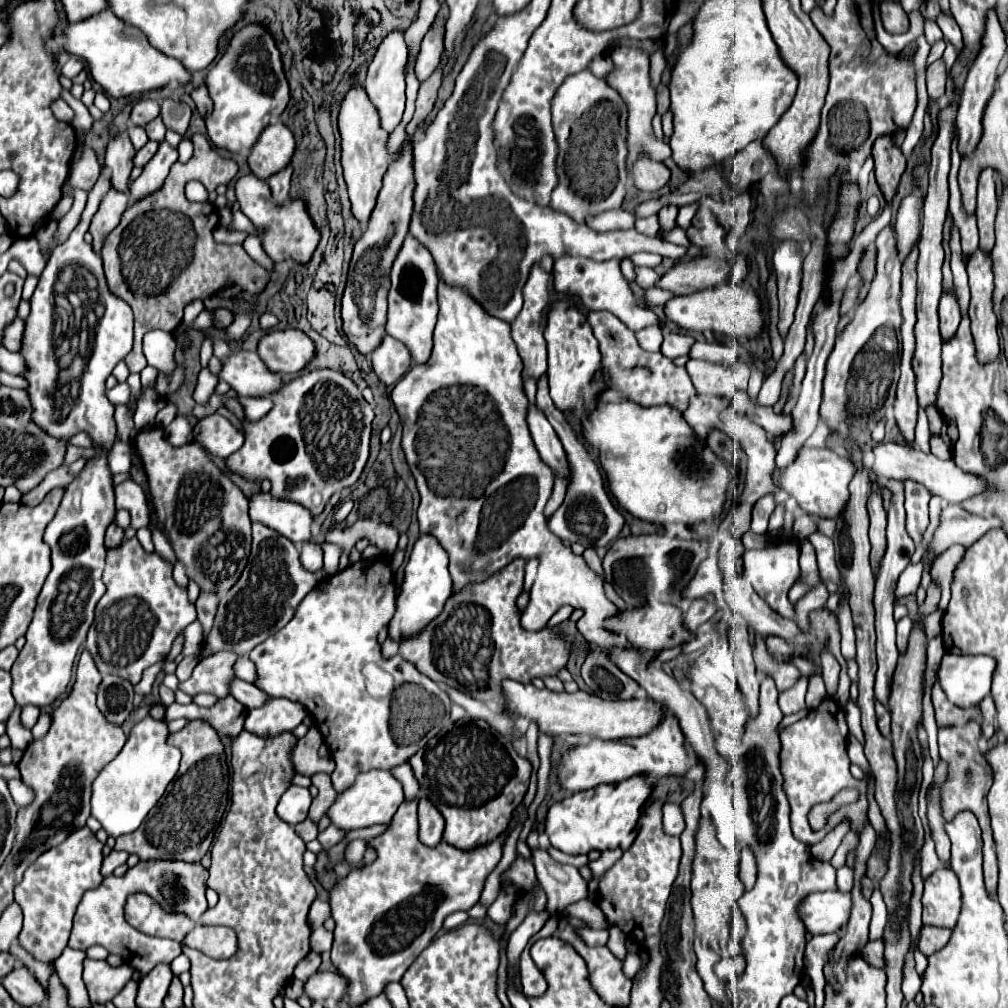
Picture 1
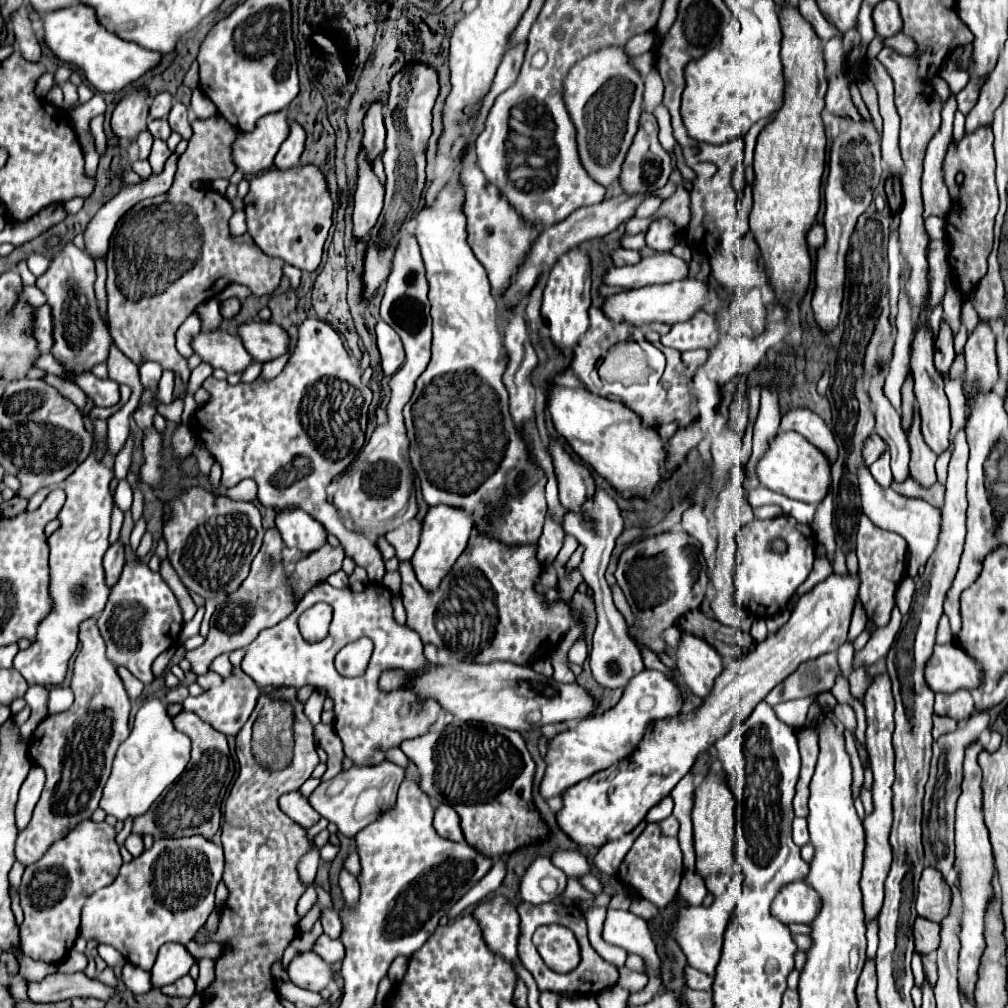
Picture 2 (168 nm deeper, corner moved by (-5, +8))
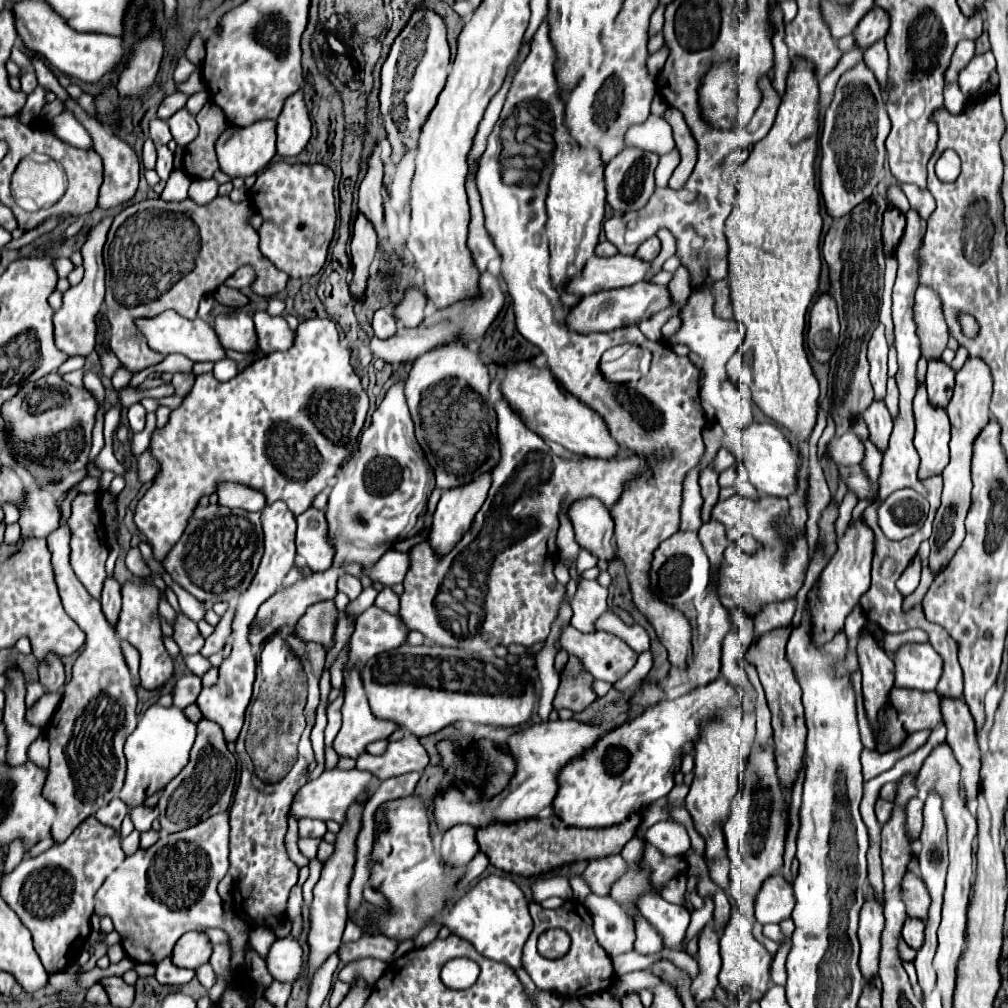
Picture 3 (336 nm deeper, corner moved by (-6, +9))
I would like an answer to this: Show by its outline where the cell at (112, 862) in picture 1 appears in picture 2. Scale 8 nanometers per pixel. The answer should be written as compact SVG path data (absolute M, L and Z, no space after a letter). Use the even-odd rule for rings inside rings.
M131 834L131 836L125 840L125 848L131 852L131 856L139 856L139 854L143 852L143 840L141 840L141 836Z

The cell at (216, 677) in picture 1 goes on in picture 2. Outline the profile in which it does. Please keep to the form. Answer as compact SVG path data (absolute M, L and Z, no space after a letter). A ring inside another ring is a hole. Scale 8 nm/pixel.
M211 670L207 674L203 674L203 676L197 676L197 684L203 686L205 690L209 690L213 686L219 686L221 682L223 682L223 678L217 672L211 672Z

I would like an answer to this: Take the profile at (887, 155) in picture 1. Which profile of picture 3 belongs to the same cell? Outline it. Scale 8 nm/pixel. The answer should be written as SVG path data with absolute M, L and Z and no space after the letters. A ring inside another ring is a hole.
M890 209L884 213L884 225L882 225L882 239L884 239L884 255L894 255L896 247L900 243L900 237L904 233L906 219L898 209Z

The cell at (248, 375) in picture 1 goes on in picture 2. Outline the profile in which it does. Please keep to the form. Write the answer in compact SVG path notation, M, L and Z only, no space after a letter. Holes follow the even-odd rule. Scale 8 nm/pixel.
M223 330L197 334L193 350L213 368L221 368L227 374L243 374L253 364L251 354L247 354L239 336L231 336Z

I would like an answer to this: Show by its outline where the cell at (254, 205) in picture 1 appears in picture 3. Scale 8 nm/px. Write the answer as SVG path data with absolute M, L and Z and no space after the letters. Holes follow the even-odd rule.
M272 163L258 173L250 189L250 201L258 215L264 217L258 229L262 255L292 279L310 279L316 275L326 261L336 227L332 169L326 165Z

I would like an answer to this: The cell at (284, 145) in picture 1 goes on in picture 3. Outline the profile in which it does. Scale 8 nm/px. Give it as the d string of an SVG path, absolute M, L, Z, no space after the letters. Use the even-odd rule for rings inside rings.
M256 121L248 127L228 127L224 135L216 141L216 155L220 171L226 173L230 179L234 177L248 177L262 171L268 161L276 155L276 121Z

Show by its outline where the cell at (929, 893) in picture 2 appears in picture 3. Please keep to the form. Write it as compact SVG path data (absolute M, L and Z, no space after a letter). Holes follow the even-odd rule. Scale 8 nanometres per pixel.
M906 873L904 875L904 883L902 883L902 899L908 911L908 917L916 917L916 919L926 919L928 907L930 907L930 895L922 883L922 879L914 873Z

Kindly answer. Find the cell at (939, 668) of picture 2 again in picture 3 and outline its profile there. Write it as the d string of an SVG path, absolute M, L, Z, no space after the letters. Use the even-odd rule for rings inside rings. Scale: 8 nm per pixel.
M904 643L894 653L894 687L932 691L942 675L942 659L930 643Z

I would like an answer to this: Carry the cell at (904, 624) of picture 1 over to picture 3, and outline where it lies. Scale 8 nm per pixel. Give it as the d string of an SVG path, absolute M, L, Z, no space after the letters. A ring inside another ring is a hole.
M914 557L912 563L906 567L906 571L900 575L898 579L898 591L902 595L910 595L914 593L914 589L918 587L920 583L920 571L922 571L922 563L920 563L920 557Z

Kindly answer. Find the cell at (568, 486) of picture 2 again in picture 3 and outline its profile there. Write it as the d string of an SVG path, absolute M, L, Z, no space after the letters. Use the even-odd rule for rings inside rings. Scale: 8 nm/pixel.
M586 497L570 507L570 519L576 533L576 543L582 549L588 549L598 561L610 563L616 559L616 549L612 545L614 521L608 507L594 497Z

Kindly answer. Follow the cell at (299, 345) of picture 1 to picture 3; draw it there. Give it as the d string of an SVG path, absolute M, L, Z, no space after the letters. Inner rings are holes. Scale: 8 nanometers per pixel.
M246 313L218 315L214 319L214 331L226 349L234 351L254 351L256 349L256 331L254 323Z

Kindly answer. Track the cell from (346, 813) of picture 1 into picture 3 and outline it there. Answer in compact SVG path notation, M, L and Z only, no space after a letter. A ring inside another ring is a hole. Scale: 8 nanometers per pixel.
M326 769L318 779L310 779L308 783L304 783L300 787L300 791L296 793L296 797L292 801L290 817L294 817L296 821L300 821L304 817L312 817L312 819L320 819L320 821L334 819L334 821L342 823L348 805L354 803L364 793L364 789L374 793L376 787L378 787L378 781L368 771L358 771L358 769L350 769L350 771Z

